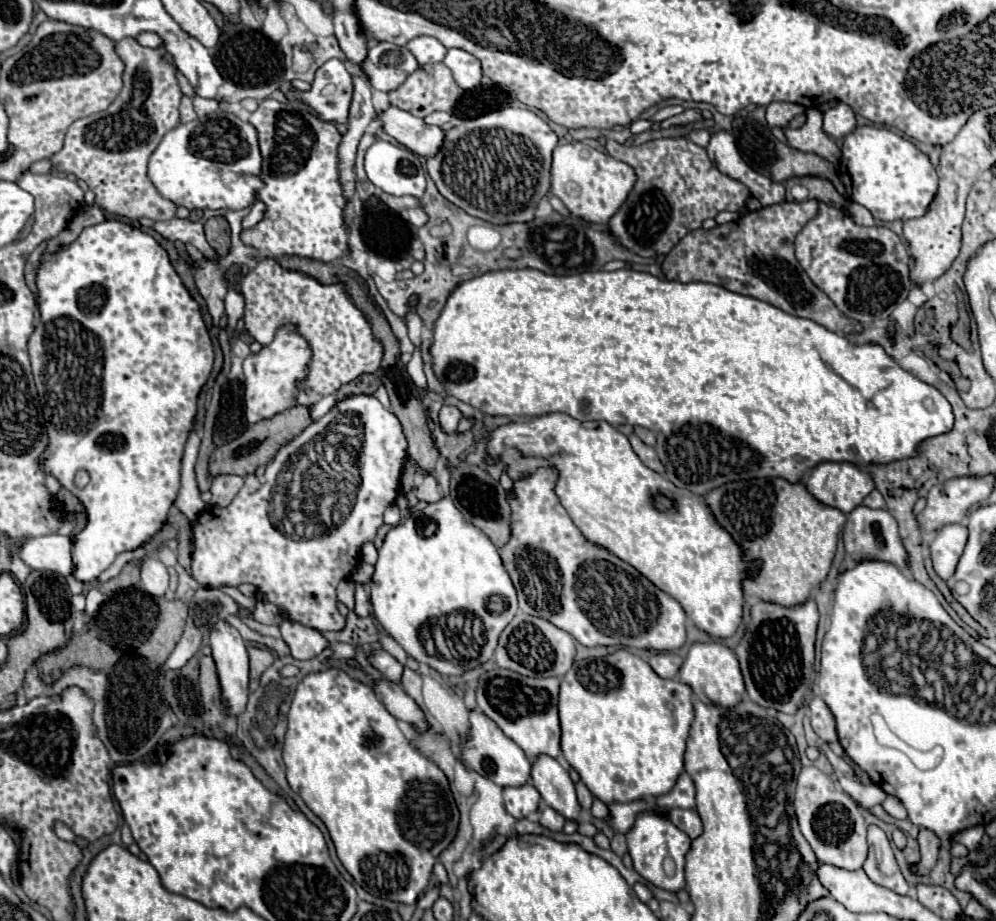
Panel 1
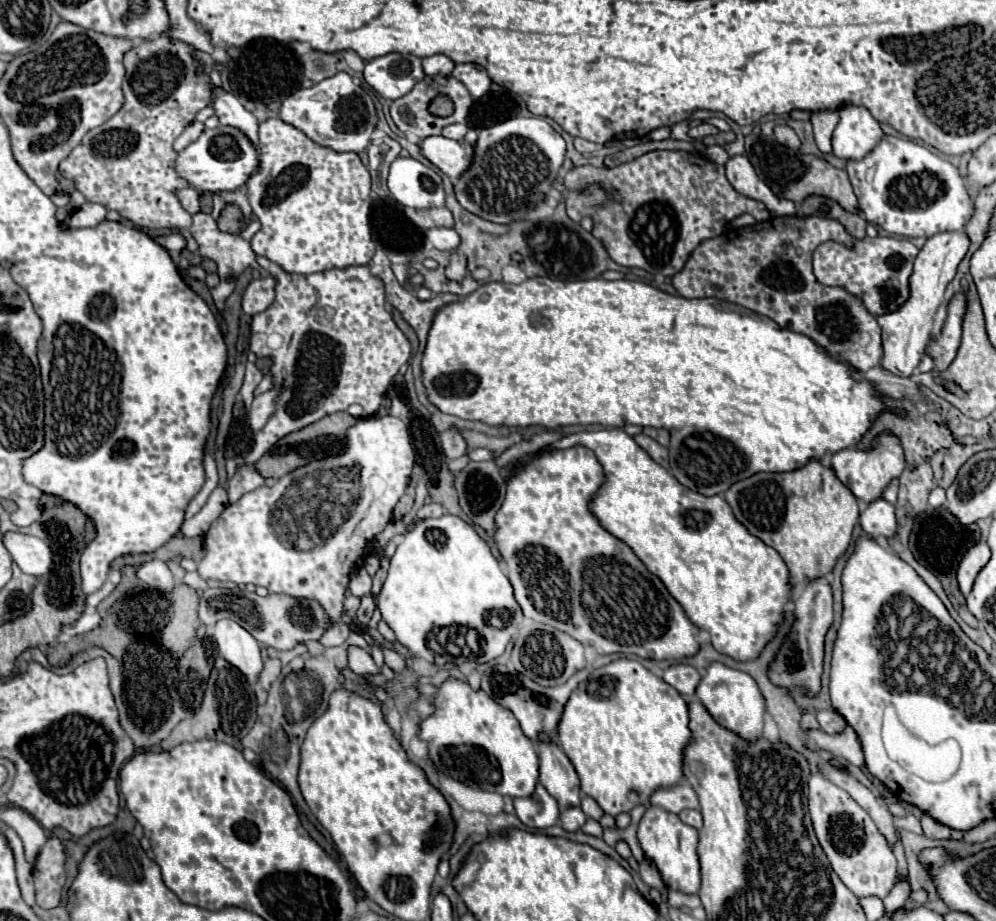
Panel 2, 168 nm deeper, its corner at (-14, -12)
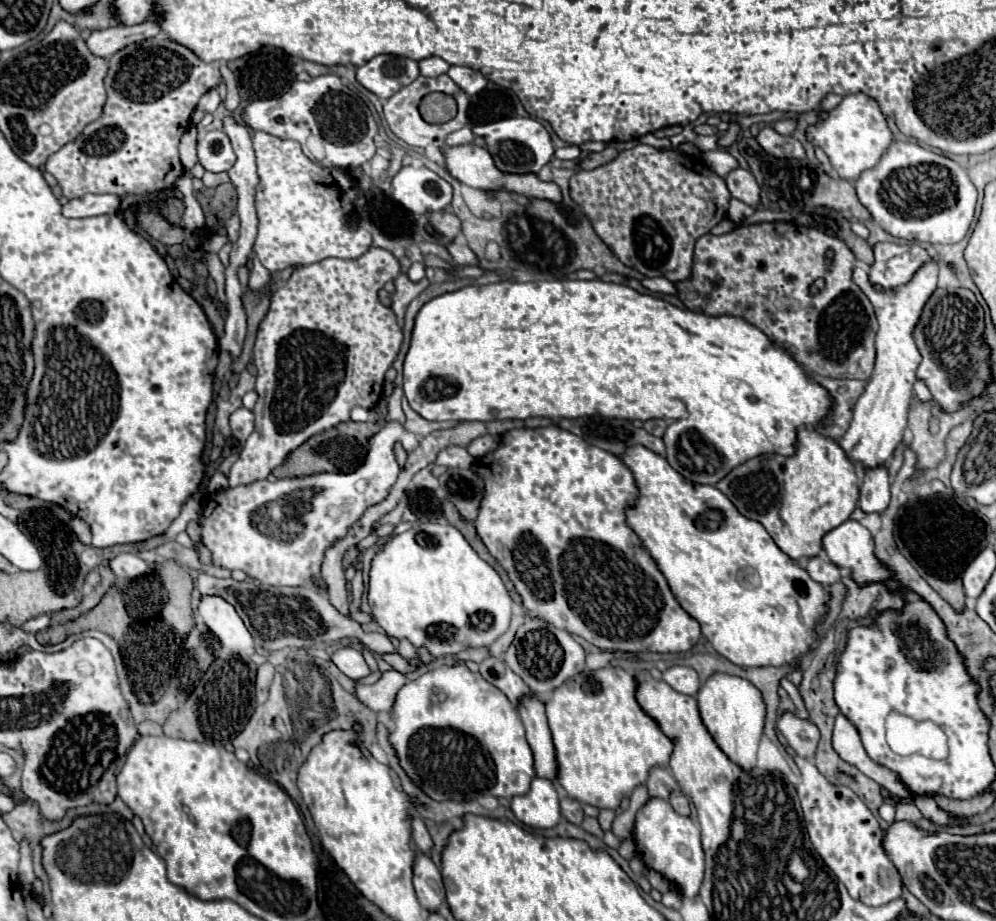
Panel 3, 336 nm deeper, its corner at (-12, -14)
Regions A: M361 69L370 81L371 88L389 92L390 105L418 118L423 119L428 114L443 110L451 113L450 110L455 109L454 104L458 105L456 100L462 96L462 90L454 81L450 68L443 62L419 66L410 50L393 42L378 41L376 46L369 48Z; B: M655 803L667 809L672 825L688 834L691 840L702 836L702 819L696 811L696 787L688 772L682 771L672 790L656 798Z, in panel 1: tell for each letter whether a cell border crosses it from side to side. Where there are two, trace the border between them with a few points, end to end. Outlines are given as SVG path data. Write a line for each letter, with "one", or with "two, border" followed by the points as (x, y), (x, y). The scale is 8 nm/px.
A: two, border (419, 67), (404, 80), (389, 92)
B: two, border (695, 810), (672, 807), (667, 811)

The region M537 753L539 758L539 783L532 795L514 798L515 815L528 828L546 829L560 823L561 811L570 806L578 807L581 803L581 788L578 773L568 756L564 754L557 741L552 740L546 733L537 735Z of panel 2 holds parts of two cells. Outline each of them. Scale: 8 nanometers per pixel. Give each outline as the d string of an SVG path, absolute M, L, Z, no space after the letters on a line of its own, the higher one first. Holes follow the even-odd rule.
M546 733L537 735L537 753L539 758L539 784L542 784L559 803L563 811L581 803L581 788L578 773L568 756L564 754L557 741Z
M537 783L532 795L514 798L515 815L528 828L546 829L560 823L559 803L548 790Z

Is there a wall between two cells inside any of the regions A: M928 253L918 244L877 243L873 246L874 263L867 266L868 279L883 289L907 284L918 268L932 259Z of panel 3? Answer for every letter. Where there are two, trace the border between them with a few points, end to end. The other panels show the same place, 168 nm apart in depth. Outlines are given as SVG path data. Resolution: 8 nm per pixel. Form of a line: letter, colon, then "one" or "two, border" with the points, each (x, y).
A: one

